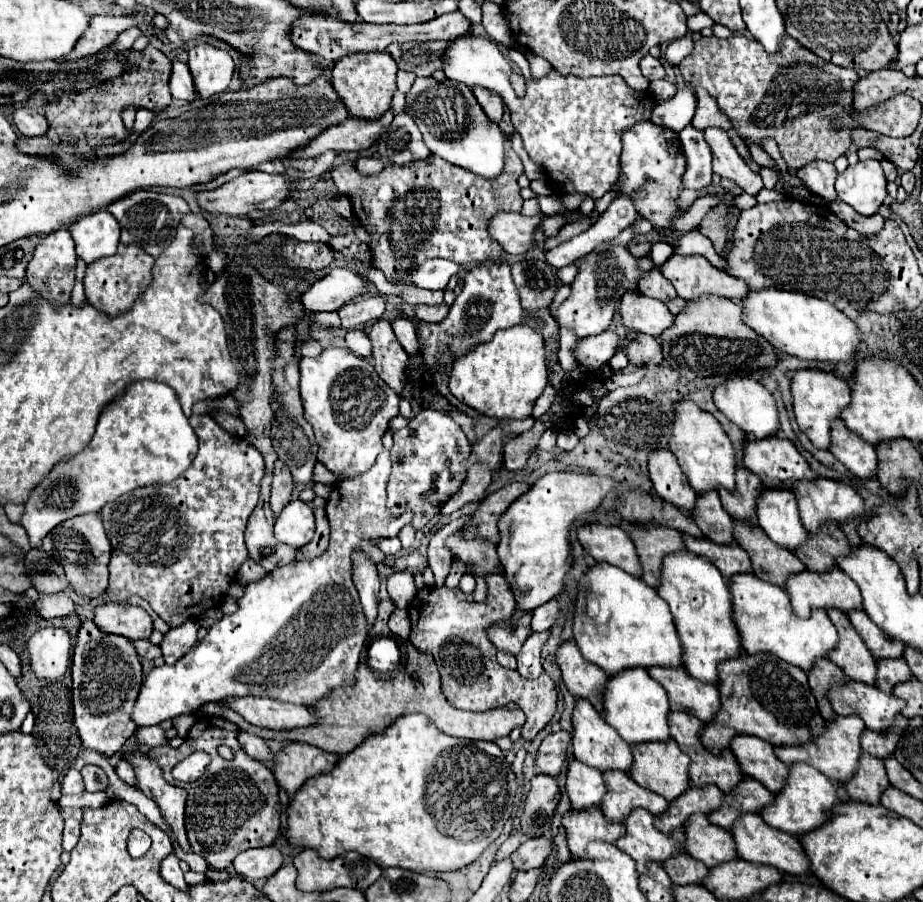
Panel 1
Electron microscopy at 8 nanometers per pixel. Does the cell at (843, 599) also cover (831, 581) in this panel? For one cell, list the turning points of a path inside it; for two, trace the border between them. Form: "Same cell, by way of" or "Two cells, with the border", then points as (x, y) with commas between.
Same cell, by way of (837, 590)

